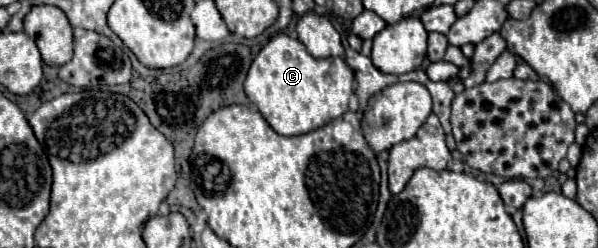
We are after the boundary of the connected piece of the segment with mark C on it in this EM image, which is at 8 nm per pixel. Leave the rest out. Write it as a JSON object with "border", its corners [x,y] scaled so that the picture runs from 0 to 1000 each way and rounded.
{"border":[[[465,133],[421,246],[408,367],[462,536],[505,544],[582,448],[582,407],[592,375],[592,286],[572,230],[528,238],[498,157]]]}

